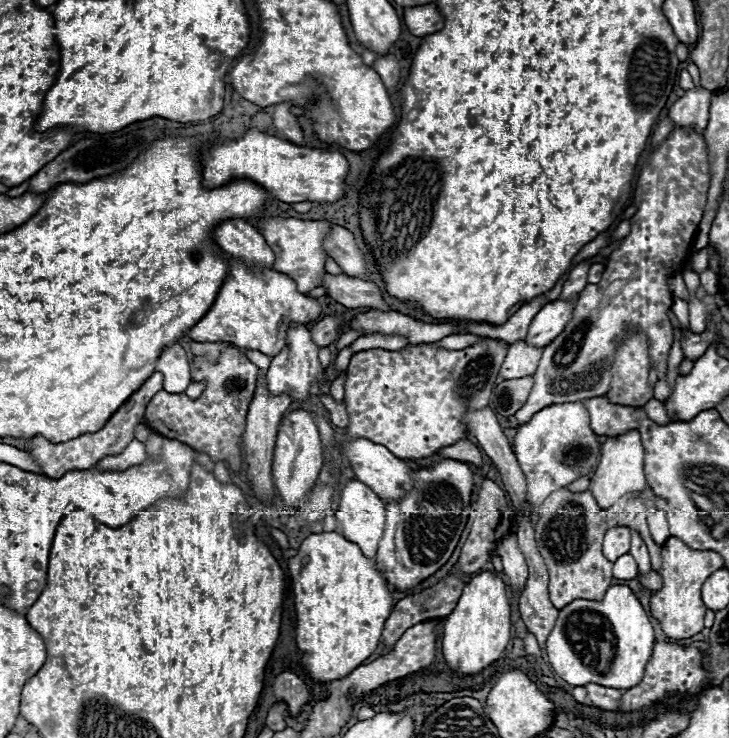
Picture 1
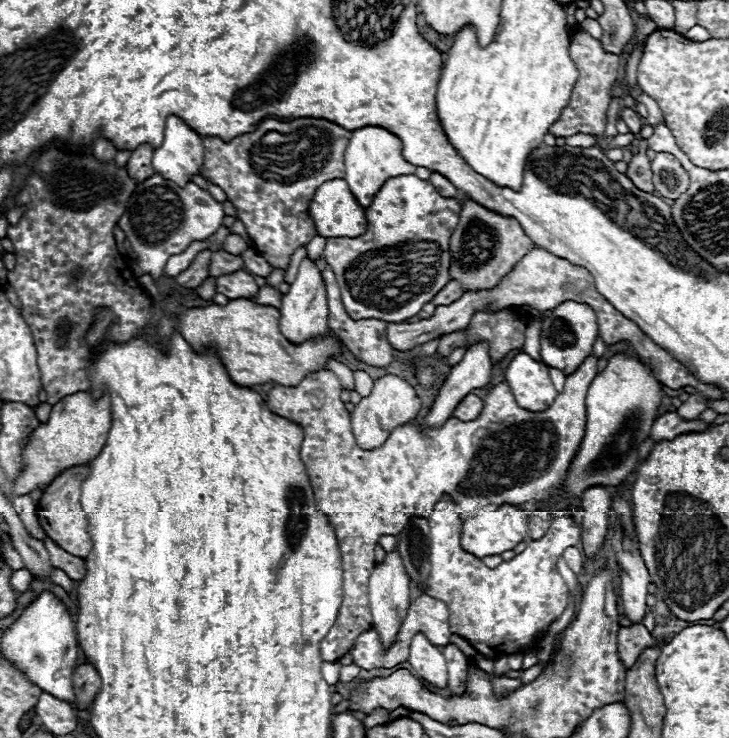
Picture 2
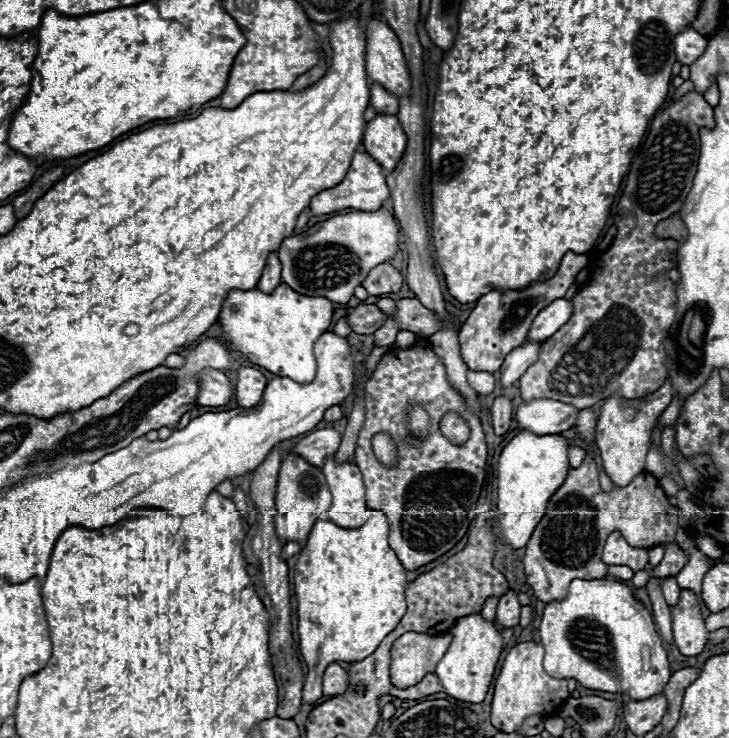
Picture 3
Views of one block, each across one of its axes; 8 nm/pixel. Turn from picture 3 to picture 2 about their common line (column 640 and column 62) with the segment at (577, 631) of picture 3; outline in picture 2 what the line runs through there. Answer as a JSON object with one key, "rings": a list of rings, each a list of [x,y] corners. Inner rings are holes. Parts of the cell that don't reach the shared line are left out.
{"rings":[[[42,592],[40,598],[32,602],[8,630],[4,630],[2,654],[18,664],[30,682],[40,686],[44,692],[54,694],[68,704],[76,704],[72,674],[80,662],[80,646],[70,612],[54,594]]]}

